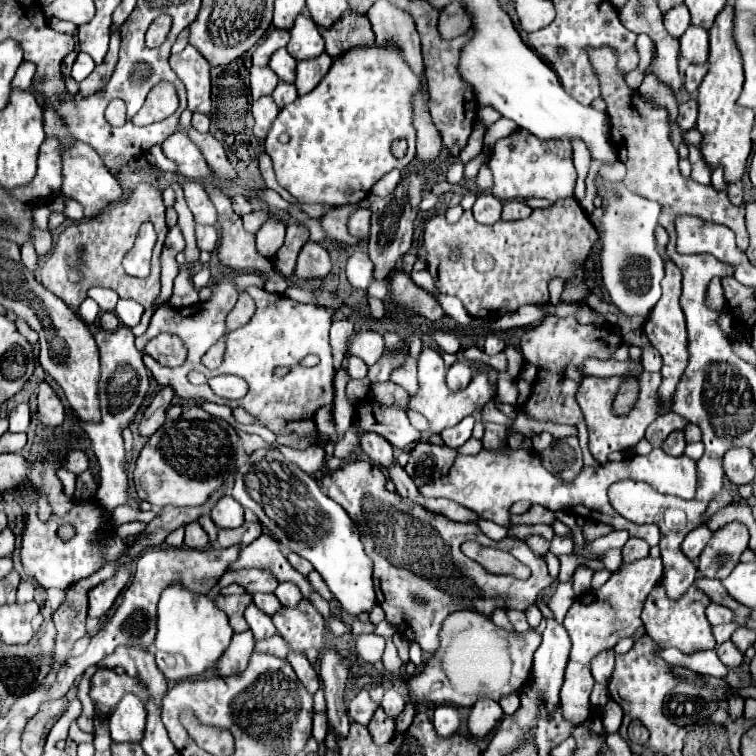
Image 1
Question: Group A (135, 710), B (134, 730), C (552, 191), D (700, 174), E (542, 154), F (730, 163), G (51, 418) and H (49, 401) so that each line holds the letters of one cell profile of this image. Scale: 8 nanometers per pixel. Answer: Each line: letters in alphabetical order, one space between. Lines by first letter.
A B
C E
D
F
G H

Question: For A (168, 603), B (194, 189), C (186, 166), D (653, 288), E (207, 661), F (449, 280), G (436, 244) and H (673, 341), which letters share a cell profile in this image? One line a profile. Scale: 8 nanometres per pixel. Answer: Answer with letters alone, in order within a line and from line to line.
A E
B
C
D
F G
H

